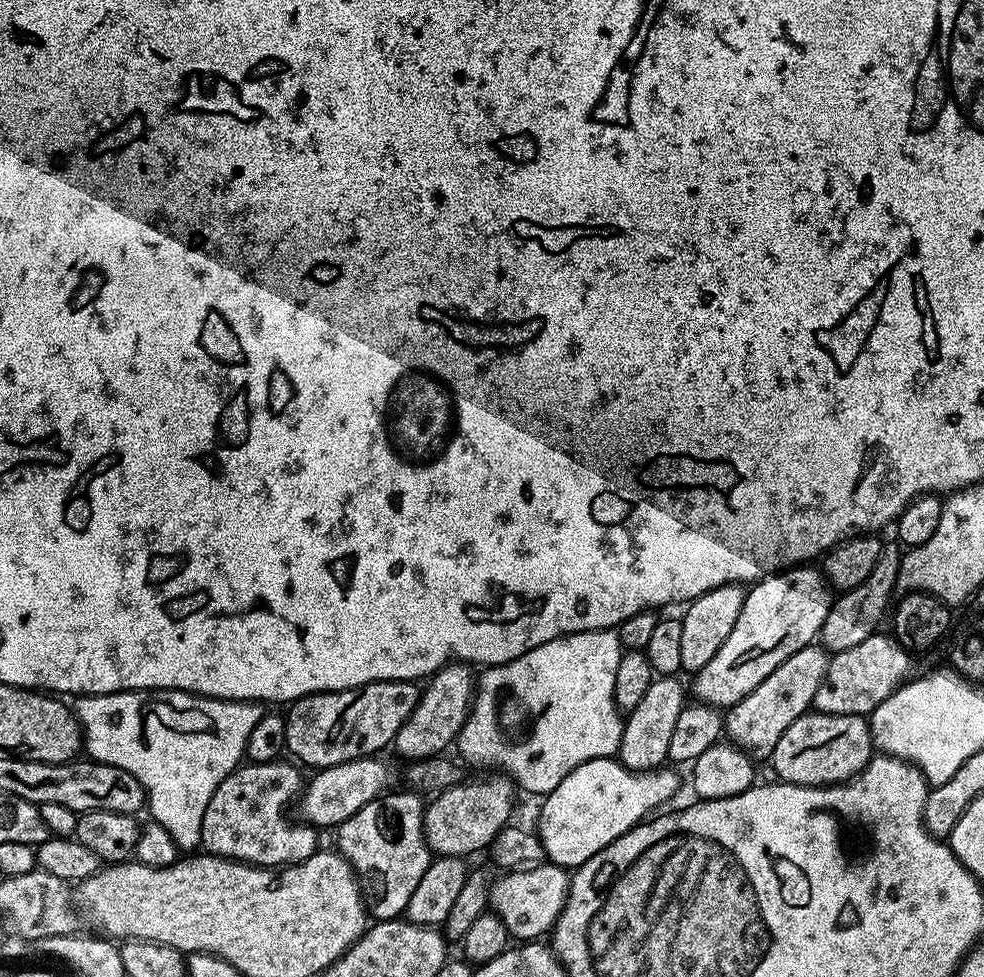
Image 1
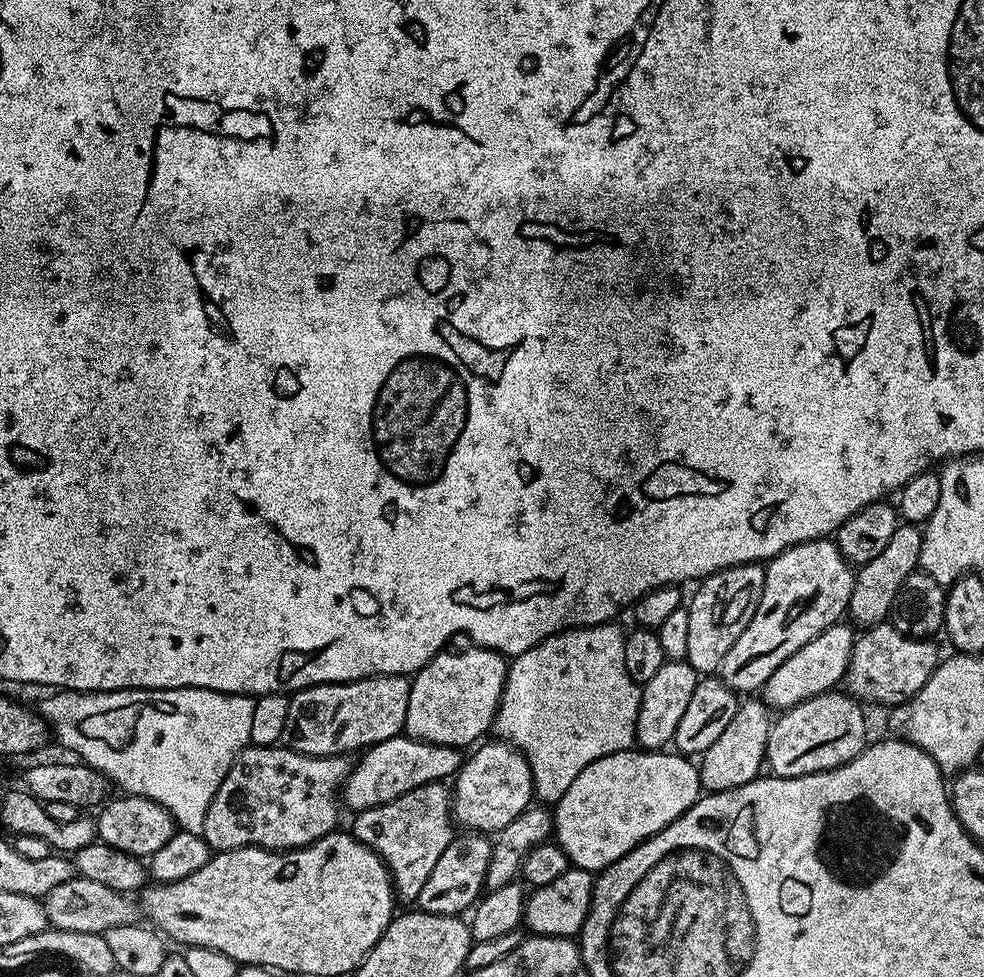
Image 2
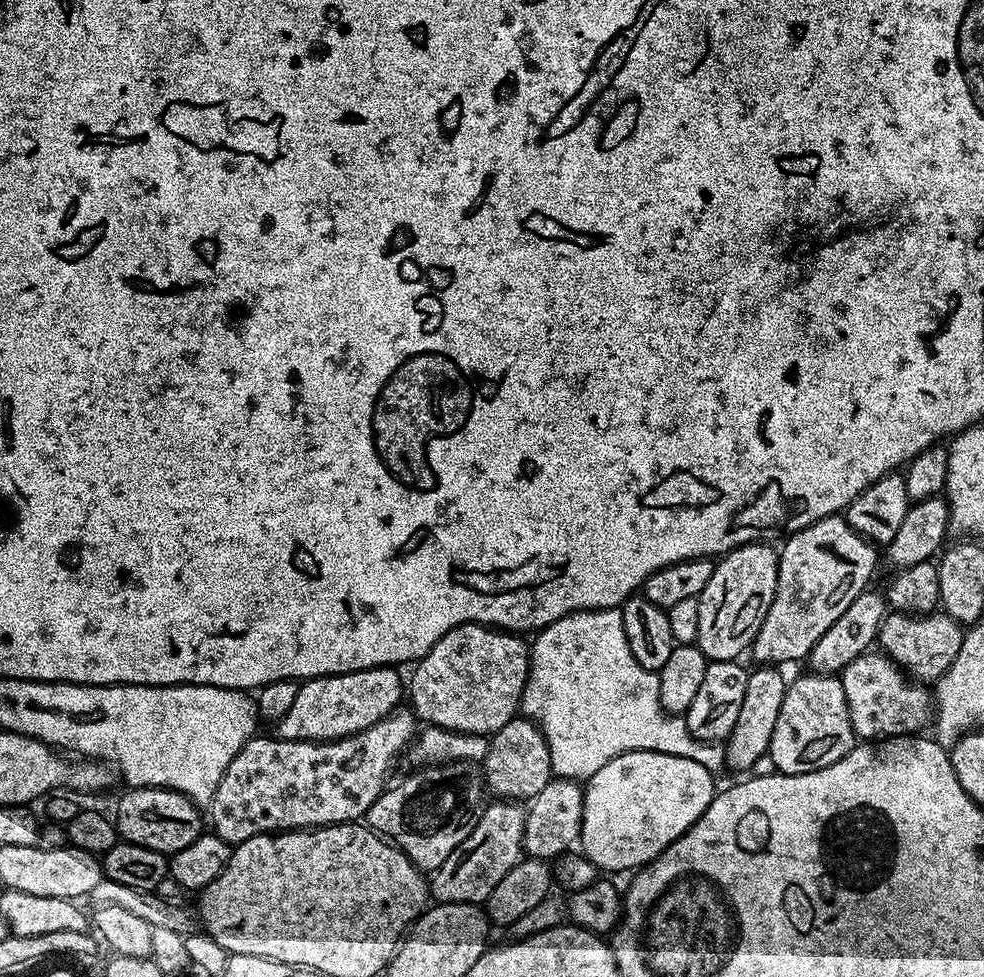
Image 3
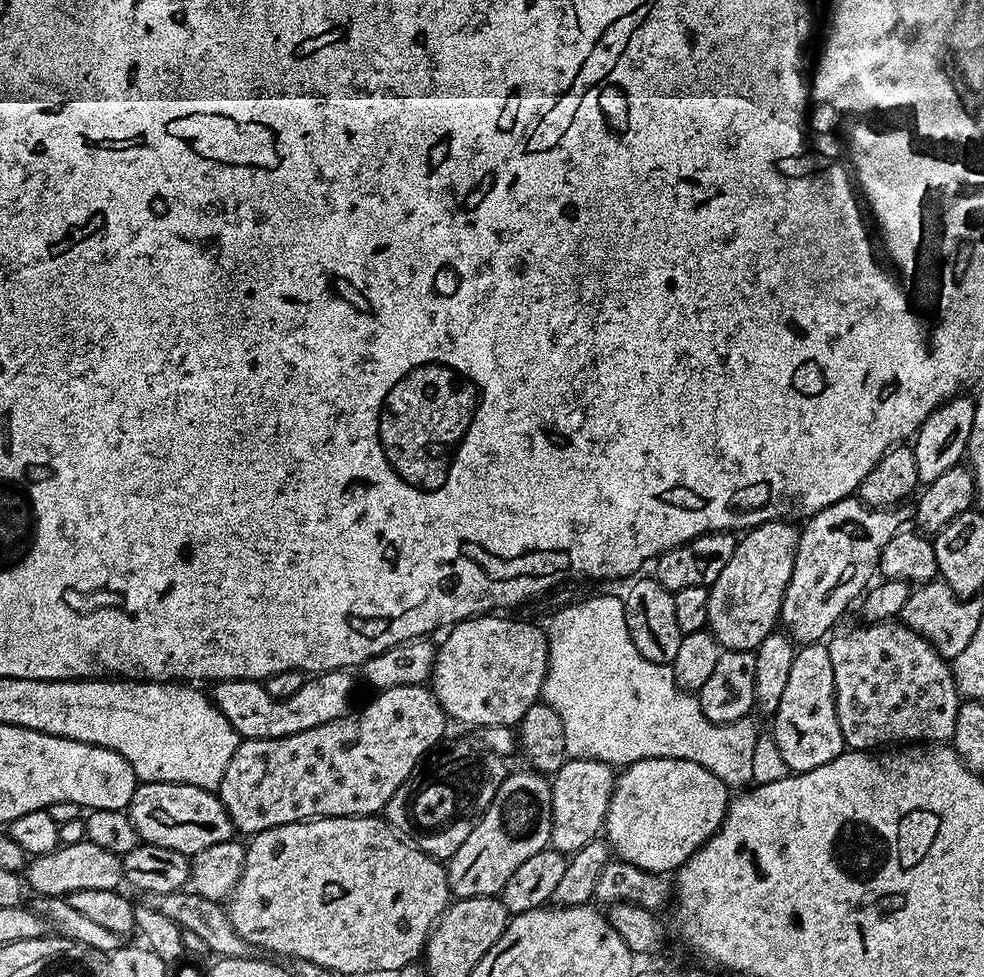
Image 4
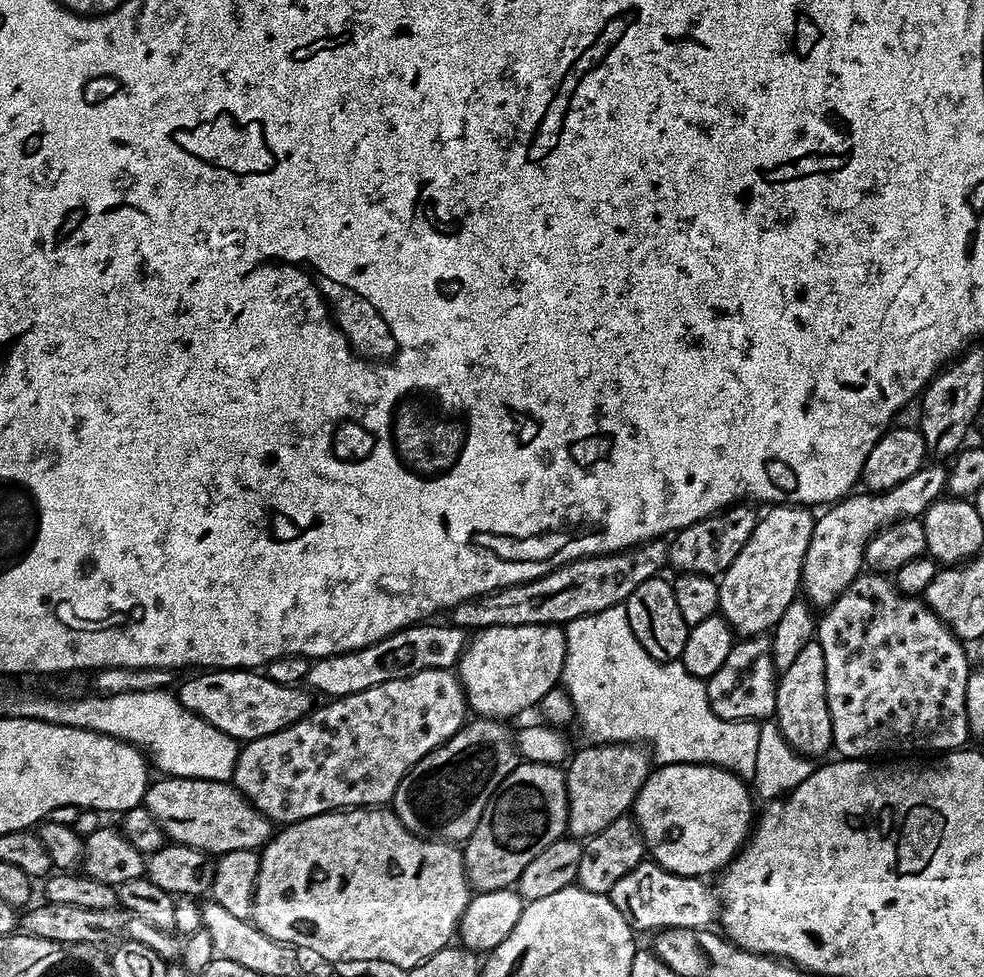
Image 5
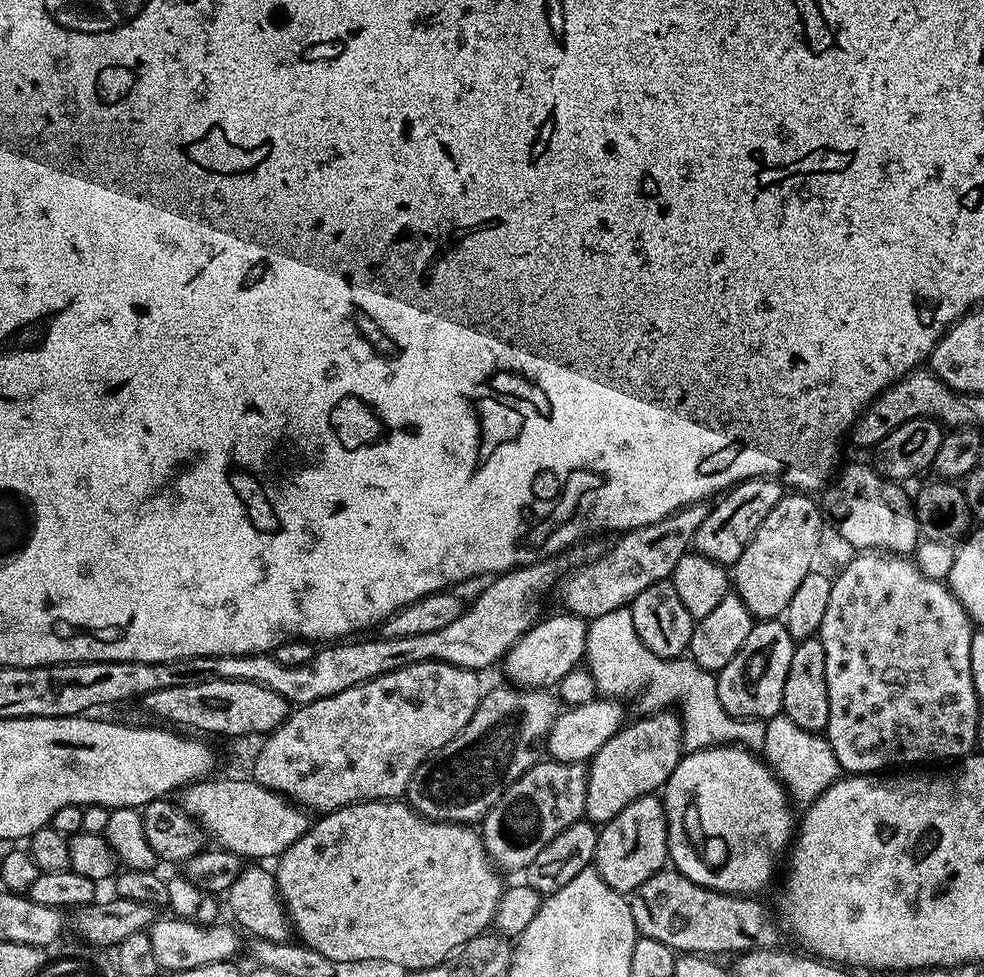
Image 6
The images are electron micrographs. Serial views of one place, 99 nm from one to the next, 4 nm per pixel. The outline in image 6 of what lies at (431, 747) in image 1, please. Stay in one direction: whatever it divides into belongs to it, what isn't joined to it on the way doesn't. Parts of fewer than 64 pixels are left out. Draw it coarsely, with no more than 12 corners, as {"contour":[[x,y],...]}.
{"contour":[[580,616],[537,619],[502,667],[521,689],[559,685],[584,658]]}

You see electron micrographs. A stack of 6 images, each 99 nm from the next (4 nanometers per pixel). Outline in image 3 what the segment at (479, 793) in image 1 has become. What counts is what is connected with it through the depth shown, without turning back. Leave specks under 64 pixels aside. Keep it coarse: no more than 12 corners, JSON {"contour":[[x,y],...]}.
{"contour":[[535,720],[493,732],[484,787],[504,802],[531,802],[554,778]]}

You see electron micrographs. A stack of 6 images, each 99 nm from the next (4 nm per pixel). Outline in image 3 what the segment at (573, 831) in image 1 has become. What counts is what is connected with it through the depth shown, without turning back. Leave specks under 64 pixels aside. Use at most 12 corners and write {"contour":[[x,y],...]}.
{"contour":[[627,752],[583,785],[579,847],[639,870],[718,791],[690,758]]}

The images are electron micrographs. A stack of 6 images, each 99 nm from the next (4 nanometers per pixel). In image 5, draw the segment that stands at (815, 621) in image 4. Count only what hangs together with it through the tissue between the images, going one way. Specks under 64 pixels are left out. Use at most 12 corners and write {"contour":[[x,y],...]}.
{"contour":[[928,462],[879,494],[816,516],[803,599],[830,607],[861,575],[873,536],[923,517],[948,468]]}

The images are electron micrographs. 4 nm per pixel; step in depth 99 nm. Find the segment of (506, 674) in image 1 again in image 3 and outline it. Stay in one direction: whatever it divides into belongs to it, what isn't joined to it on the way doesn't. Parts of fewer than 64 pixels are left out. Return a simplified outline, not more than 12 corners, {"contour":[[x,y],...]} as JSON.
{"contour":[[620,608],[571,612],[530,644],[520,712],[553,773],[719,743],[666,712]]}

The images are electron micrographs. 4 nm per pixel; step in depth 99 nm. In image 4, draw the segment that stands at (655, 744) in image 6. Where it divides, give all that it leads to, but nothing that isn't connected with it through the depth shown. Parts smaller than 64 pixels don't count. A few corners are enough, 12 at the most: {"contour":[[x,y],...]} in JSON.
{"contour":[[569,758],[551,777],[551,847],[601,835],[617,773]]}

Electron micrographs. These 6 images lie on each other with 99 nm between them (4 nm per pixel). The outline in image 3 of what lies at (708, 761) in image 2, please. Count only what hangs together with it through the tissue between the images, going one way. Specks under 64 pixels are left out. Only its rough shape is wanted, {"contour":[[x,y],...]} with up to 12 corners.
{"contour":[[776,666],[749,671],[742,711],[723,745],[747,773],[768,755],[788,689]]}

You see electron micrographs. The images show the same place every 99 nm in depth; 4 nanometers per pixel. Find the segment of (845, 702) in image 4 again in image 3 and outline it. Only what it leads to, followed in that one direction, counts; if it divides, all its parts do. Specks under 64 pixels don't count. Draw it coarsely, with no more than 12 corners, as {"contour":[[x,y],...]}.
{"contour":[[883,652],[839,673],[864,742],[929,727],[934,696]]}

